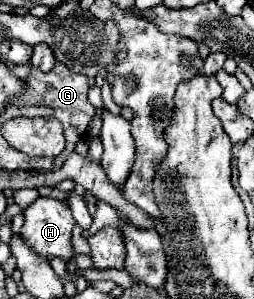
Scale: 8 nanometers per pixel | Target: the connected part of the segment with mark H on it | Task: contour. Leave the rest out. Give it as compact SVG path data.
M40 197L36 199L26 211L24 211L26 223L22 227L22 237L26 241L26 245L40 257L44 257L44 261L50 261L52 257L62 259L64 263L68 263L74 257L74 249L72 249L72 229L76 225L68 205L64 201L58 199L50 199L50 197Z

